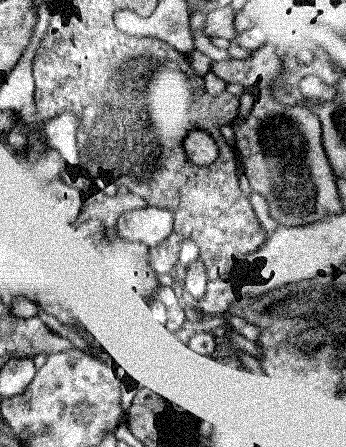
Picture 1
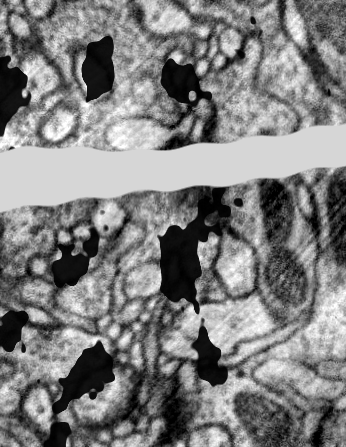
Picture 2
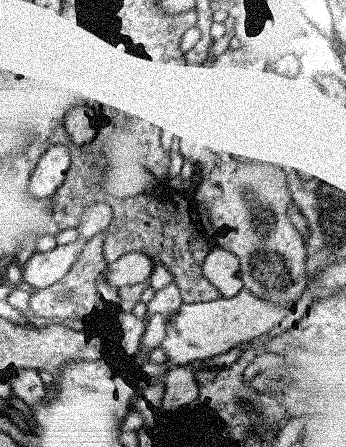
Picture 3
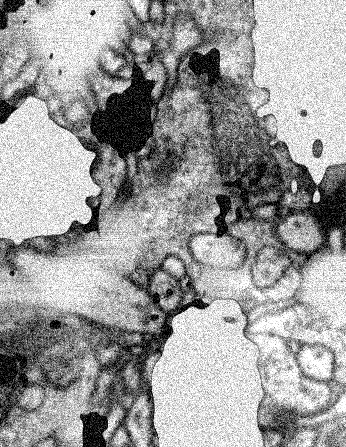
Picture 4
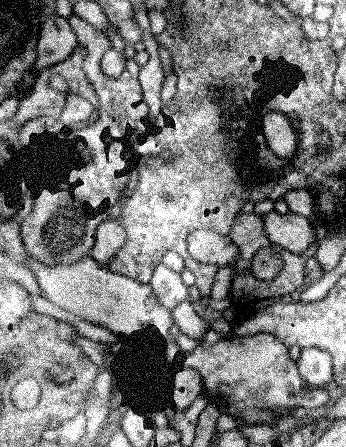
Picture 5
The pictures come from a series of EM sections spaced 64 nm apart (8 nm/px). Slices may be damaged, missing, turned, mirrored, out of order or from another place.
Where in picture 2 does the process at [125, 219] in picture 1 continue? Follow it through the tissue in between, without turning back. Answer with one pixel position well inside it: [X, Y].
[147, 281]

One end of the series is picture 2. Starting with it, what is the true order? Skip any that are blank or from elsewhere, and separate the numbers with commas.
2, 3, 5, 4, 1

